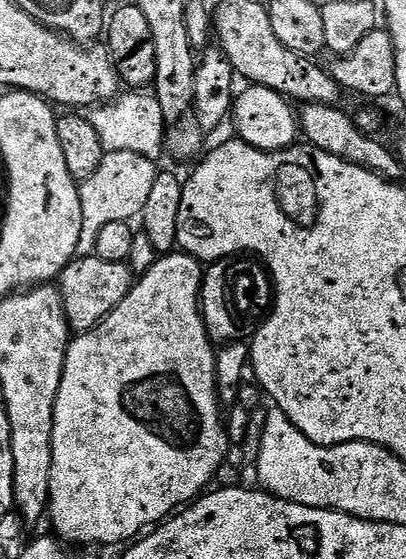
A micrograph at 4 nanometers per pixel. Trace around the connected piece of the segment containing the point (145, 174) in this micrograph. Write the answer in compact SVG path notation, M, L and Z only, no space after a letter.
M108 151L97 172L80 185L82 228L78 240L78 257L92 257L95 253L97 235L106 224L136 219L149 198L153 180L159 173L156 163L135 152Z

